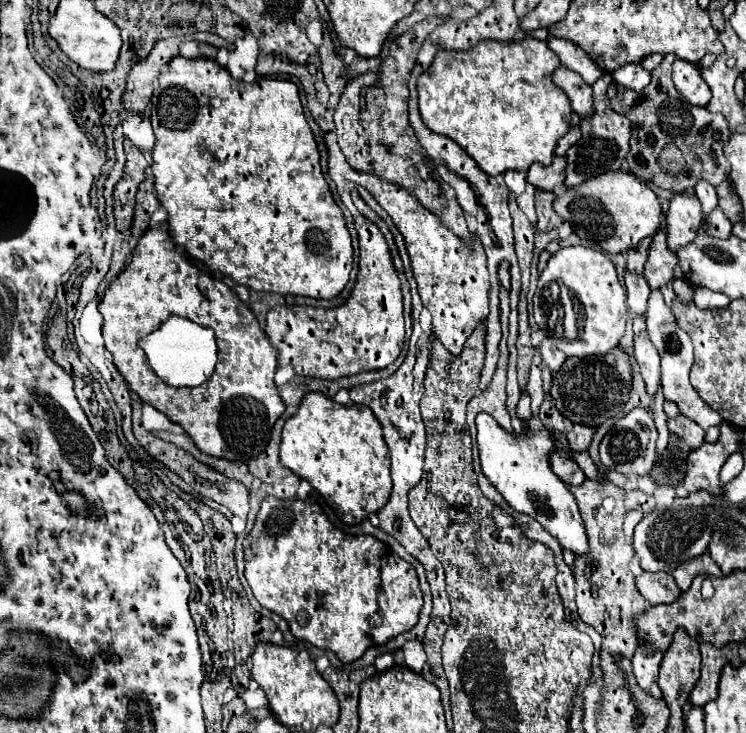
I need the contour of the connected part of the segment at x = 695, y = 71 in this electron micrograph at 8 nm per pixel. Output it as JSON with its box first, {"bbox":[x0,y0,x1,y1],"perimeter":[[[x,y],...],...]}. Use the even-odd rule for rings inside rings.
{"bbox":[673,58,711,106],"perimeter":[[[677,58],[673,62],[673,84],[679,94],[695,106],[705,106],[707,100],[711,100],[711,90],[701,78],[697,64],[687,64],[687,60]]]}

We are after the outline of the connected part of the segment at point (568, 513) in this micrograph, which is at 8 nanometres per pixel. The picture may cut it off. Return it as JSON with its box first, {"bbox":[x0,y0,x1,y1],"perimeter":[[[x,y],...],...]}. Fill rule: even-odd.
{"bbox":[475,414,589,556],"perimeter":[[[479,414],[475,422],[481,468],[489,482],[497,486],[503,498],[517,512],[533,516],[547,532],[551,532],[563,548],[571,550],[577,556],[585,556],[589,544],[575,498],[569,494],[567,486],[551,472],[549,466],[551,432],[543,428],[539,434],[525,430],[521,436],[511,436],[489,414]]]}

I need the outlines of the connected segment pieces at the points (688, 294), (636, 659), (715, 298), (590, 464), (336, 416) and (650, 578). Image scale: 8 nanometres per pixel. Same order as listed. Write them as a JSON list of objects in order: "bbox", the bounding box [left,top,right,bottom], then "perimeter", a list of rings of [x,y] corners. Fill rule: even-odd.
[{"bbox":[673,278,693,306],"perimeter":[[[683,278],[673,280],[673,290],[675,290],[677,298],[679,298],[685,306],[689,306],[689,304],[693,302],[693,286],[691,286],[687,280],[683,280]]]},{"bbox":[633,640,663,696],"perimeter":[[[639,640],[637,652],[635,652],[635,656],[633,656],[633,672],[635,672],[635,678],[637,678],[639,686],[641,686],[645,692],[651,692],[653,696],[661,696],[659,684],[657,684],[657,674],[659,674],[661,658],[663,658],[663,652],[657,650],[657,652],[653,652],[653,654],[649,654],[645,642]]]},{"bbox":[695,288,729,308],"perimeter":[[[695,288],[695,304],[699,308],[721,308],[729,304],[729,298],[723,294],[715,294],[709,288]]]},{"bbox":[573,452,599,478],"perimeter":[[[573,452],[573,456],[575,456],[575,460],[577,460],[577,463],[580,465],[580,468],[582,468],[582,470],[584,471],[584,473],[586,473],[588,478],[599,478],[598,470],[593,460],[591,460],[589,452],[579,452],[579,454],[575,454],[575,452]]]},{"bbox":[281,392,391,524],"perimeter":[[[321,392],[307,394],[297,414],[285,422],[281,462],[307,480],[345,524],[359,524],[383,508],[391,494],[389,448],[371,408],[359,404],[341,406]]]},{"bbox":[637,572,681,604],"perimeter":[[[643,572],[637,578],[637,588],[651,604],[671,604],[679,598],[681,590],[675,584],[673,576],[667,572]]]}]

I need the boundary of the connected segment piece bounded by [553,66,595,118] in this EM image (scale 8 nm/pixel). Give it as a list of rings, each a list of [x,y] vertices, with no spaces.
[[[559,66],[553,74],[553,82],[569,96],[571,108],[577,116],[589,118],[593,116],[593,96],[591,96],[591,86],[581,80],[579,74],[571,72],[565,66]]]

